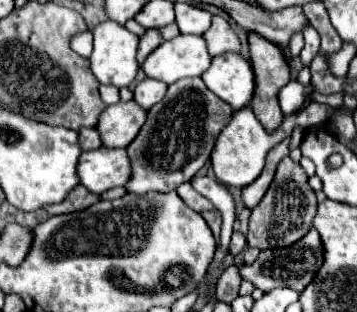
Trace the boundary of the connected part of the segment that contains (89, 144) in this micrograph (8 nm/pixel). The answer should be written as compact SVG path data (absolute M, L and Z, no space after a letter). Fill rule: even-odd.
M80 129L80 145L84 151L90 151L90 149L98 149L102 147L102 141L100 141L100 133L98 129Z

